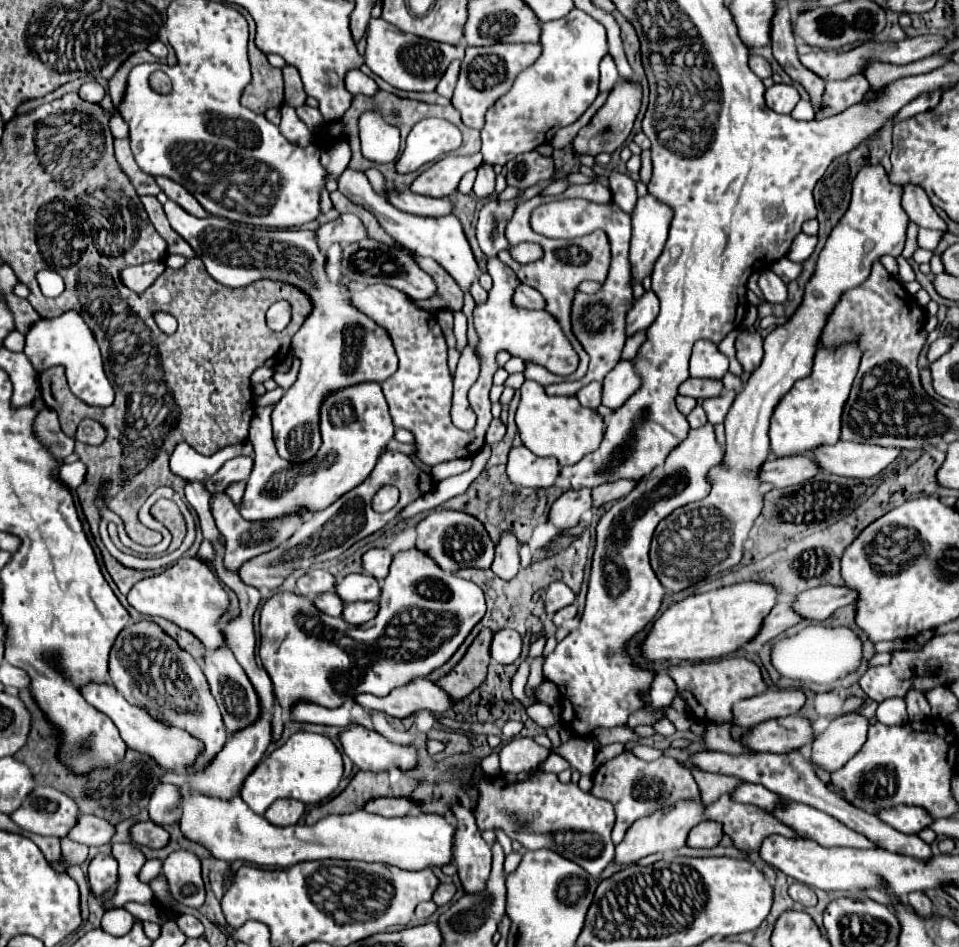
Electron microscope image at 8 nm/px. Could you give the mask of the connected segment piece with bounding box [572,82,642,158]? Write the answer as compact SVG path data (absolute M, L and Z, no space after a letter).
M620 82L614 86L614 90L610 92L606 104L594 114L594 118L588 122L588 126L584 126L578 136L574 138L572 142L572 150L574 150L574 156L582 156L582 154L588 154L588 156L598 156L600 152L608 152L612 154L616 148L620 148L624 144L624 140L628 138L632 126L634 126L634 118L638 114L638 108L640 108L640 98L642 98L642 90L640 86L636 84L630 84L630 82Z

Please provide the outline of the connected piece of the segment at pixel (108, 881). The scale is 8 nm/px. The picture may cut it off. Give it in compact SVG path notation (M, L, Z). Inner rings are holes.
M96 854L88 864L88 880L94 894L104 894L118 880L118 862L112 854Z

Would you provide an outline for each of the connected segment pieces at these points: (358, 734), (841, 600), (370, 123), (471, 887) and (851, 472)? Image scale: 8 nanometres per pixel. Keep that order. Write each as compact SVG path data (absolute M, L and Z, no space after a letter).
M350 726L344 728L340 732L340 744L344 754L360 768L360 770L388 770L388 766L394 762L394 766L406 770L406 768L414 768L416 764L416 750L412 746L398 746L392 744L388 738L384 738L382 734L374 732L374 730L366 730L362 726Z
M818 586L794 596L794 610L806 620L826 620L836 608L856 600L856 592L840 586Z
M374 112L360 116L360 140L364 158L378 164L394 162L400 148L398 128L388 124L380 114Z
M458 802L450 804L450 810L456 818L456 834L452 844L452 862L458 868L458 876L466 892L484 890L484 882L490 874L492 850L490 844L480 836L474 816L468 808Z
M840 440L832 446L818 446L818 450L810 450L810 454L822 462L824 472L862 480L880 474L898 458L900 450Z

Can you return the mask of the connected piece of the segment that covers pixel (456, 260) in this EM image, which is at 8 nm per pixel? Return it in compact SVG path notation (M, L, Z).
M344 170L344 174L338 178L338 182L340 182L340 190L344 192L344 196L350 202L354 202L354 204L366 208L368 212L372 212L378 218L378 222L382 224L382 228L398 244L402 244L404 248L408 248L410 252L414 252L418 256L430 256L430 258L434 258L458 282L458 286L462 286L464 292L468 292L470 286L478 280L478 274L480 274L478 264L476 264L472 248L470 248L470 244L468 244L468 240L464 236L462 224L460 224L460 220L454 214L442 216L442 218L422 218L422 216L416 218L414 214L406 214L406 212L394 208L382 196L378 196L372 190L372 186L370 186L370 182L368 182L368 178L366 178L364 172Z

